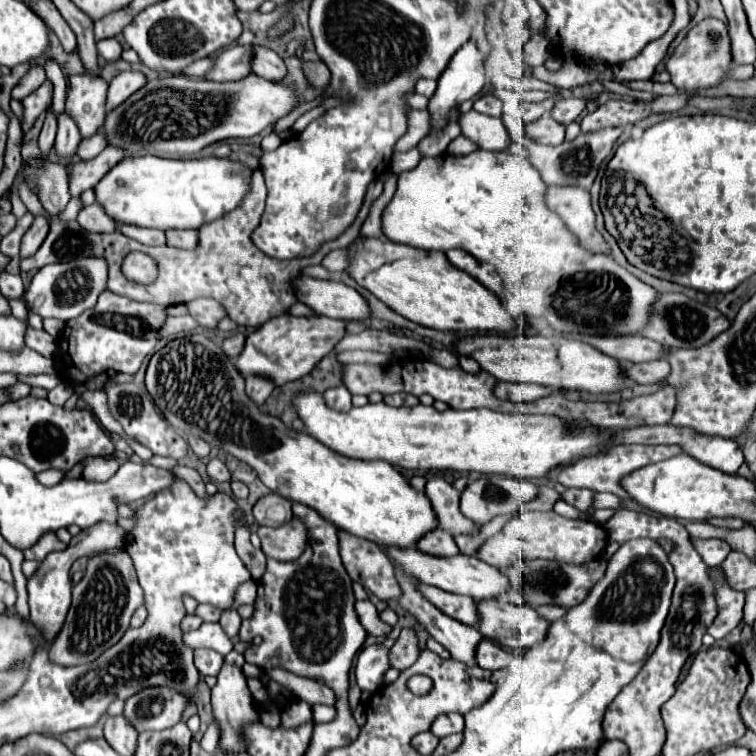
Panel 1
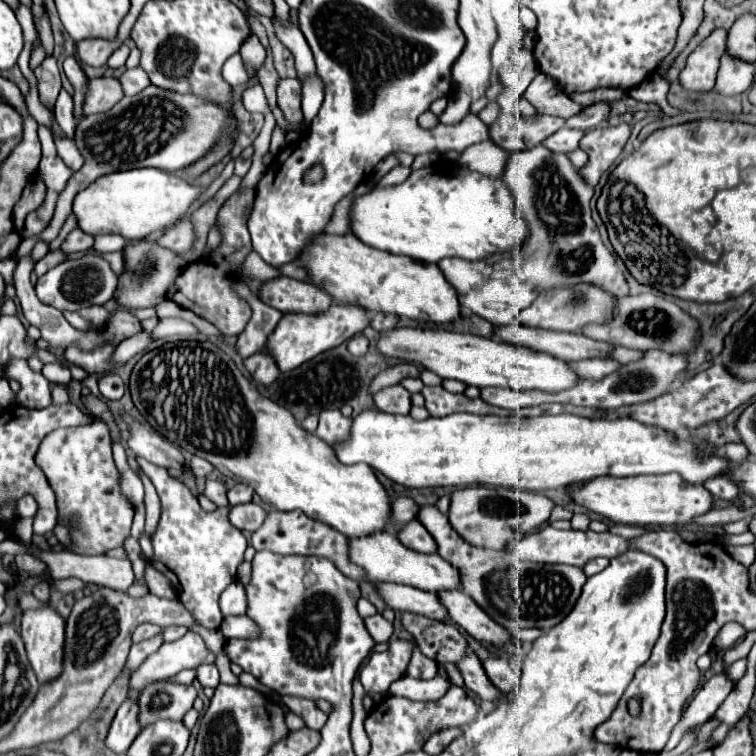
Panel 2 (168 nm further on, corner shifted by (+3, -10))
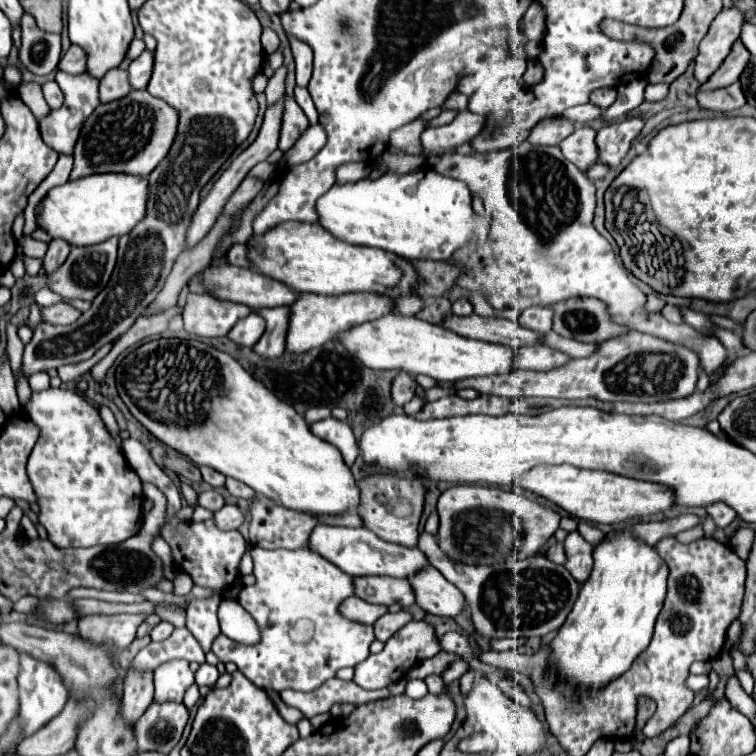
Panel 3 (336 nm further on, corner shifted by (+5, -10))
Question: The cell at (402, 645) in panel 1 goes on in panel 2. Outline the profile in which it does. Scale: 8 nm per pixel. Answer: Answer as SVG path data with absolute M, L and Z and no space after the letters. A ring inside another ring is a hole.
M414 652L410 664L408 664L408 676L412 678L422 678L422 680L430 680L438 674L438 664L426 656L422 656L422 652Z

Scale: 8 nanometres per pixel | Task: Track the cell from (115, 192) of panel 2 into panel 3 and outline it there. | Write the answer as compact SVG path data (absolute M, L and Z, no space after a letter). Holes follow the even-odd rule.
M92 174L86 178L80 178L76 182L66 182L62 186L52 188L44 202L42 202L42 216L38 220L40 228L44 228L52 238L62 238L70 242L72 246L92 246L100 244L102 240L108 240L112 236L126 236L132 232L132 228L144 220L148 204L148 178L146 176L134 176L134 174Z

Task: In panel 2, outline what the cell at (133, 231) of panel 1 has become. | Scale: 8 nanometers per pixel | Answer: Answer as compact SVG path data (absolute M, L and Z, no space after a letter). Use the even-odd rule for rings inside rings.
M184 220L180 224L176 224L174 228L170 228L158 242L174 252L190 252L196 240L196 232L194 232L194 224L192 220Z

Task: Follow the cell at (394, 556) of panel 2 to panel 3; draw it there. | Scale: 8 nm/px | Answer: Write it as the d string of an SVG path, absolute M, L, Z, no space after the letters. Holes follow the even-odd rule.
M320 524L320 528L312 530L310 550L324 556L328 562L336 564L350 576L392 576L392 578L404 578L418 574L428 566L428 558L420 548L406 548L400 544L386 542L378 538L372 530L366 526L362 528L348 528L348 526L326 526Z

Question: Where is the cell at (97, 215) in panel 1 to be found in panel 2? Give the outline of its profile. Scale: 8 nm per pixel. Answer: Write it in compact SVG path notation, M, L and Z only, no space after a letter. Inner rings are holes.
M72 230L66 238L64 238L64 242L62 242L62 252L64 254L78 254L78 252L84 252L84 250L88 250L90 246L92 246L92 242L94 242L94 238L92 236L88 236L88 234L84 234L82 230Z

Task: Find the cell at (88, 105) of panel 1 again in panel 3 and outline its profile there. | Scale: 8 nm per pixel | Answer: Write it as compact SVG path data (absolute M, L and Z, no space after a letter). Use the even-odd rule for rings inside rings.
M114 68L106 72L106 76L100 80L100 102L112 102L120 100L130 92L130 82L126 70Z

